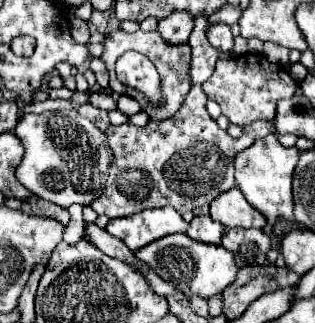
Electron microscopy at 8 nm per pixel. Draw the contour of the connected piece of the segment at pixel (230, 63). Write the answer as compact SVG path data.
M235 56L221 58L213 76L209 78L209 84L203 82L207 98L215 100L221 106L223 116L227 116L231 124L247 126L255 120L273 120L277 102L281 98L291 98L297 92L299 84L291 78L287 70L279 70L277 64L271 64L263 56L245 56L243 62L245 70L235 70Z

